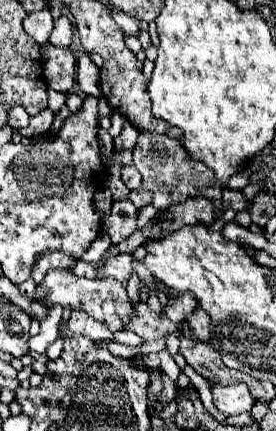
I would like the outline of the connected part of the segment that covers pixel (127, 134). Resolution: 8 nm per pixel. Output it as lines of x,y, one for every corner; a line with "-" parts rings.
125,122
123,130
119,134
119,150
115,150
115,154
123,152
123,150
131,150
135,146
137,136
139,136
139,130
135,130
135,126
131,126
131,122

